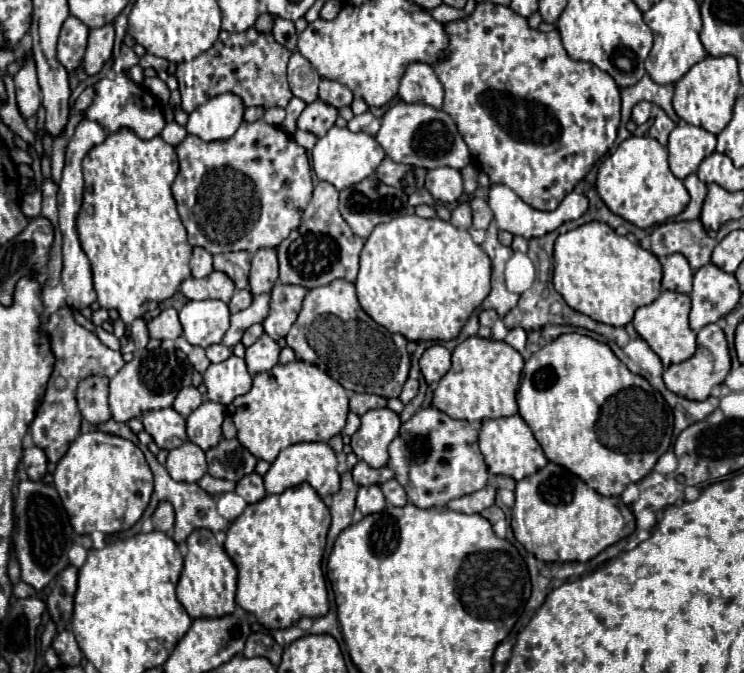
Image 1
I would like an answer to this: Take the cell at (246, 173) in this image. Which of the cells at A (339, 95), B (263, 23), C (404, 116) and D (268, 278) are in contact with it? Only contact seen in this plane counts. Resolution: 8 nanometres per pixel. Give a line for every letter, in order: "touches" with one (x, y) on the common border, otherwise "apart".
A: apart
B: apart
C: apart
D: touches (264, 248)

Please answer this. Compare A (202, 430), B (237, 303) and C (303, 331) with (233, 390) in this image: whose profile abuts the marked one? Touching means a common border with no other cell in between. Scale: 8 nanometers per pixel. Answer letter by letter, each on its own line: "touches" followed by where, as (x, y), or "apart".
A: touches (215, 402)
B: apart
C: apart

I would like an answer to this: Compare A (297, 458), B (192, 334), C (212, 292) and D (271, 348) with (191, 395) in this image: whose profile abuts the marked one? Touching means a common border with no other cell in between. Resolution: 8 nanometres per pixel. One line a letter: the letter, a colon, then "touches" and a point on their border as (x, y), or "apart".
A: apart
B: apart
C: apart
D: apart

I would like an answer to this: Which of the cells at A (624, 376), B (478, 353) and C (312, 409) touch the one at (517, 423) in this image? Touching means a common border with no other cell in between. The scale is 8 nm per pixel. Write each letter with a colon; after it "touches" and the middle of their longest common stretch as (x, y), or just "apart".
A: touches (534, 437)
B: touches (499, 417)
C: apart

